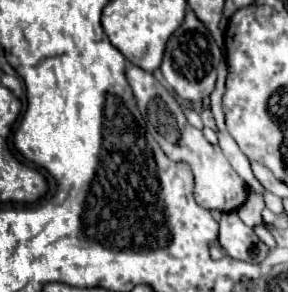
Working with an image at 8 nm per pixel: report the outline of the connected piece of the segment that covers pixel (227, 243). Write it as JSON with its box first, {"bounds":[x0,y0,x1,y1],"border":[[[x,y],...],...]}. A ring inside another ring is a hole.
{"bounds":[218,211,268,263],"border":[[[236,211],[222,213],[218,241],[226,255],[240,261],[262,263],[268,257],[268,247],[256,237],[252,227],[242,223]]]}

